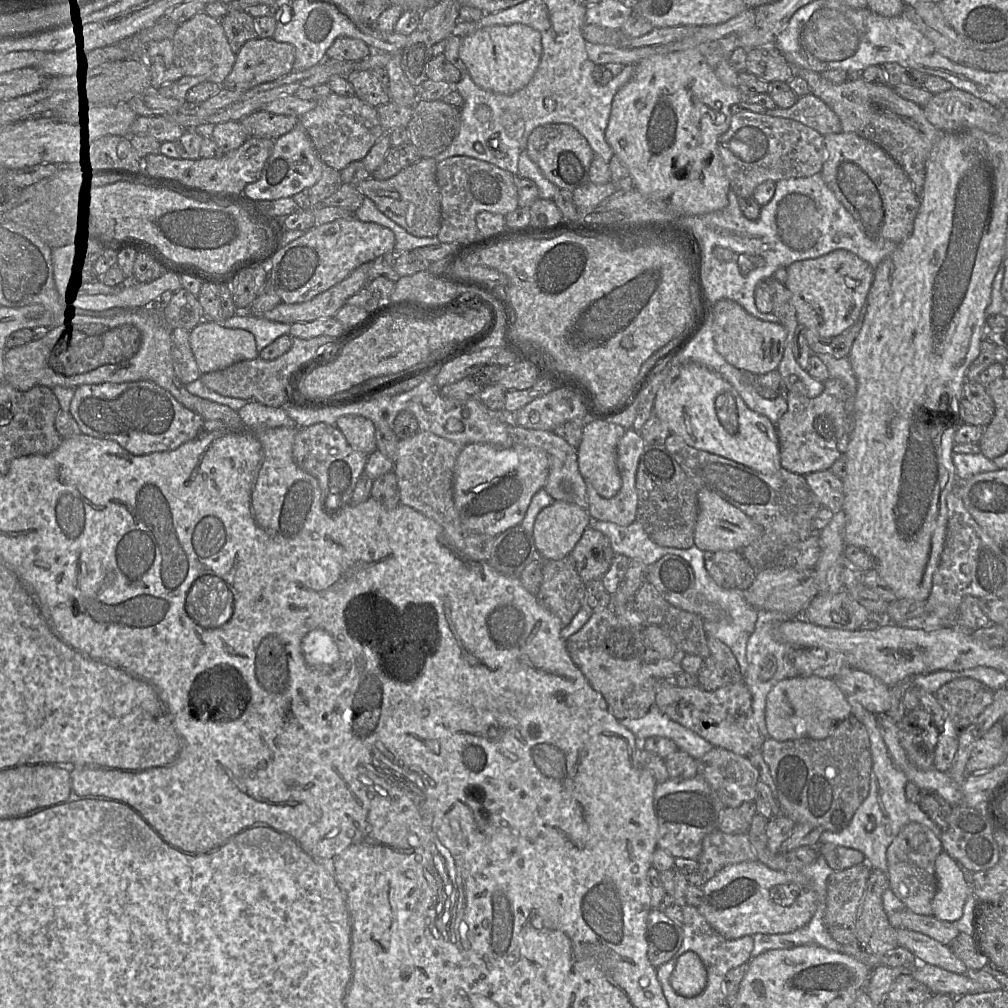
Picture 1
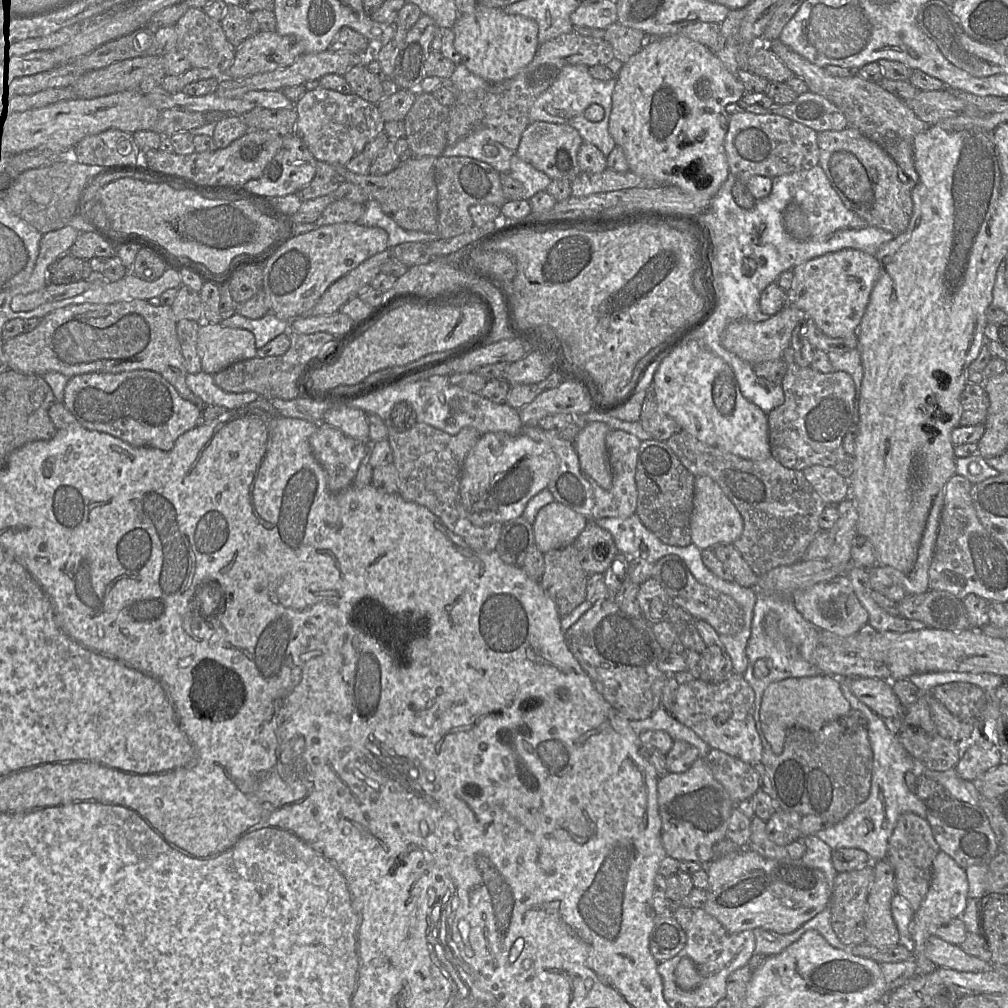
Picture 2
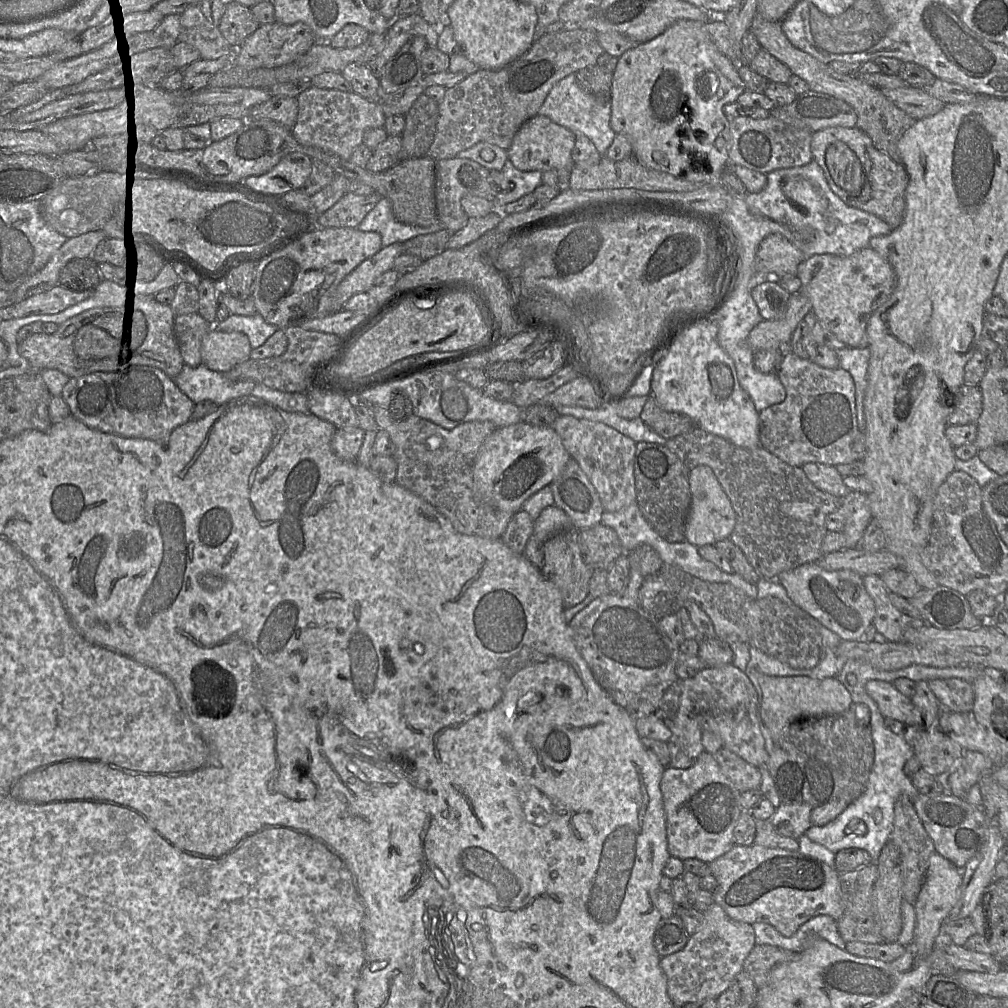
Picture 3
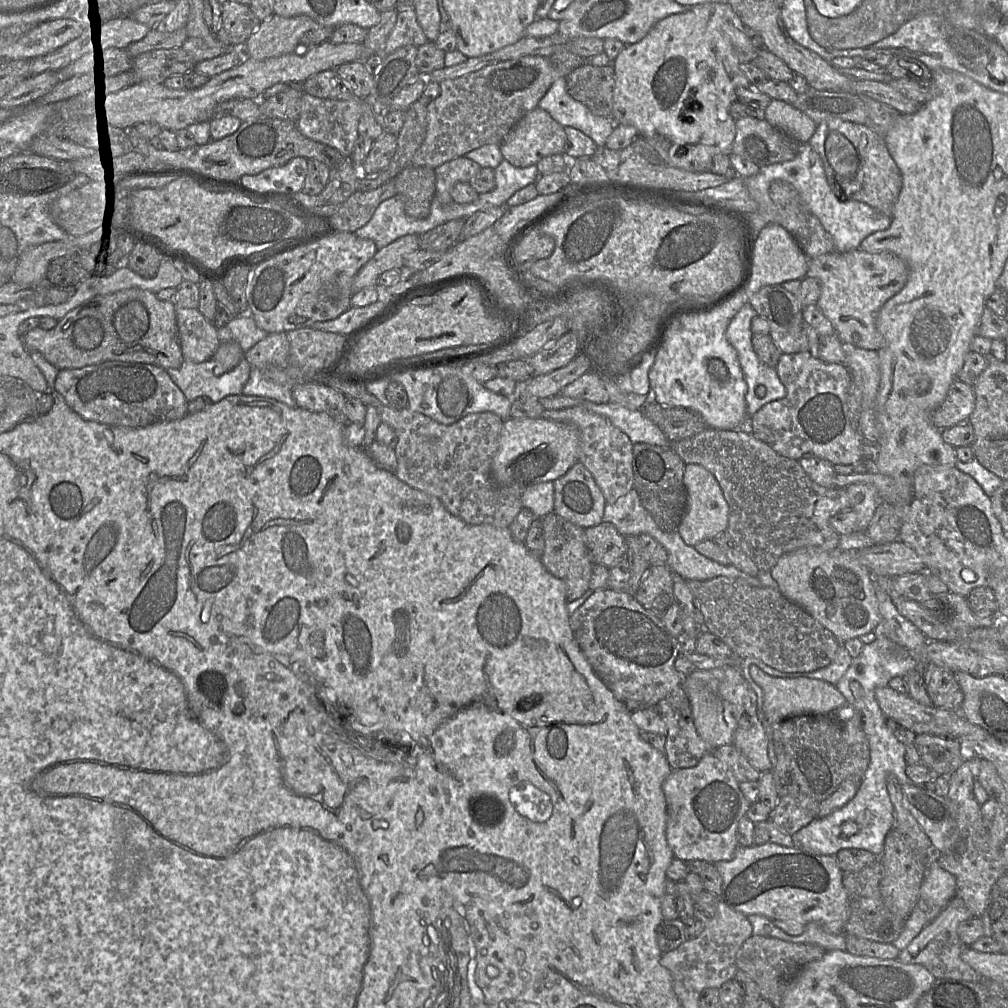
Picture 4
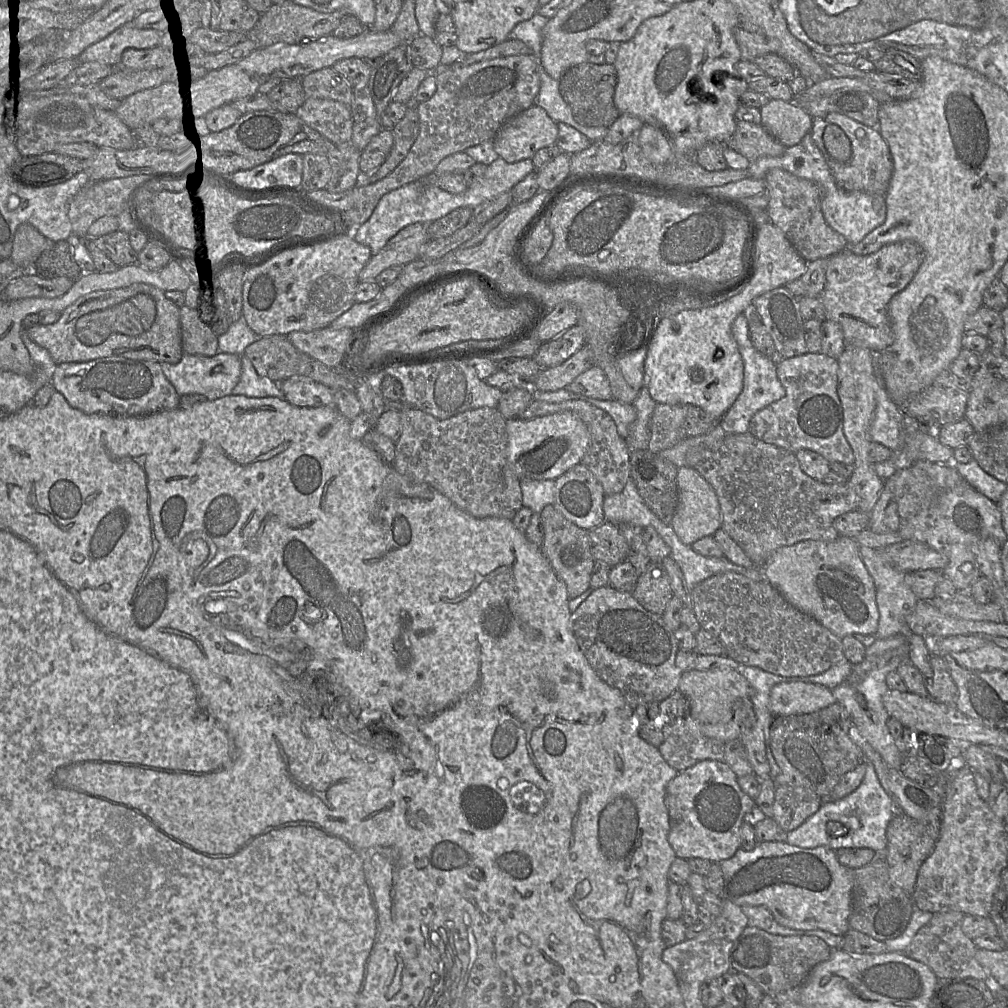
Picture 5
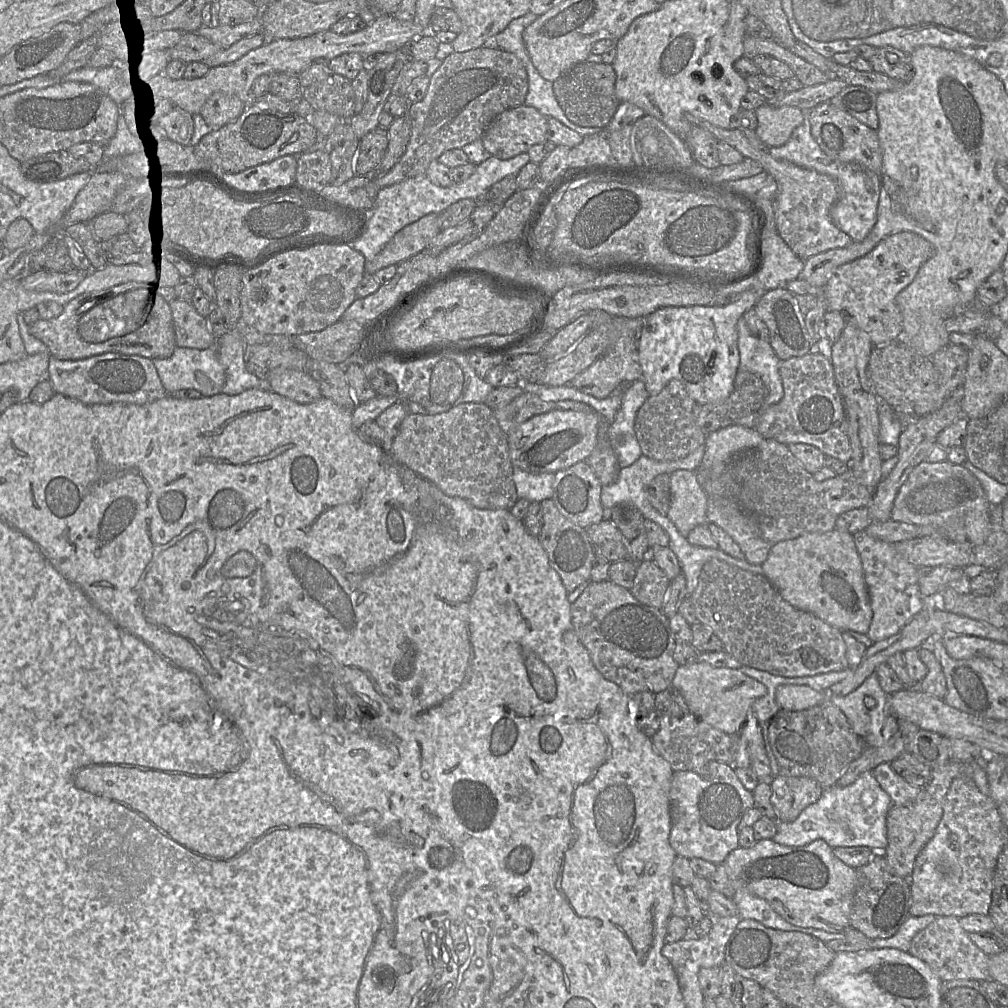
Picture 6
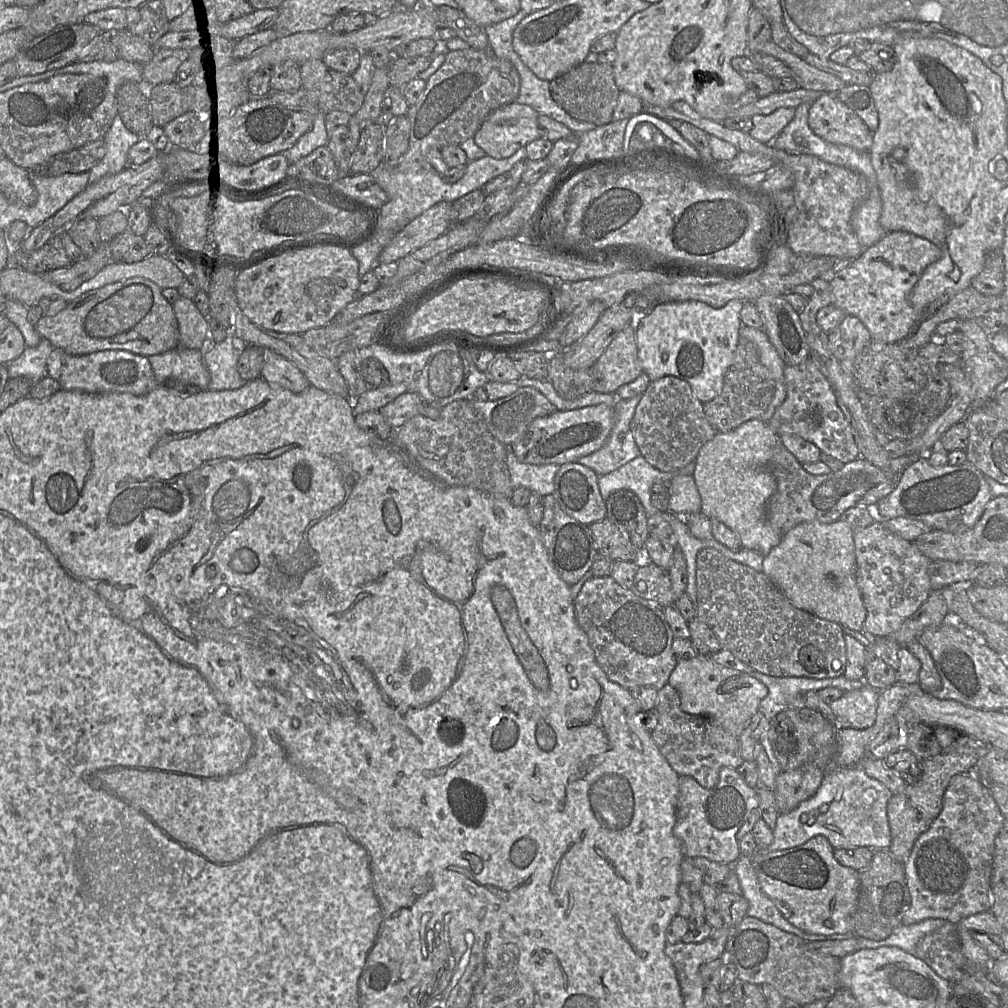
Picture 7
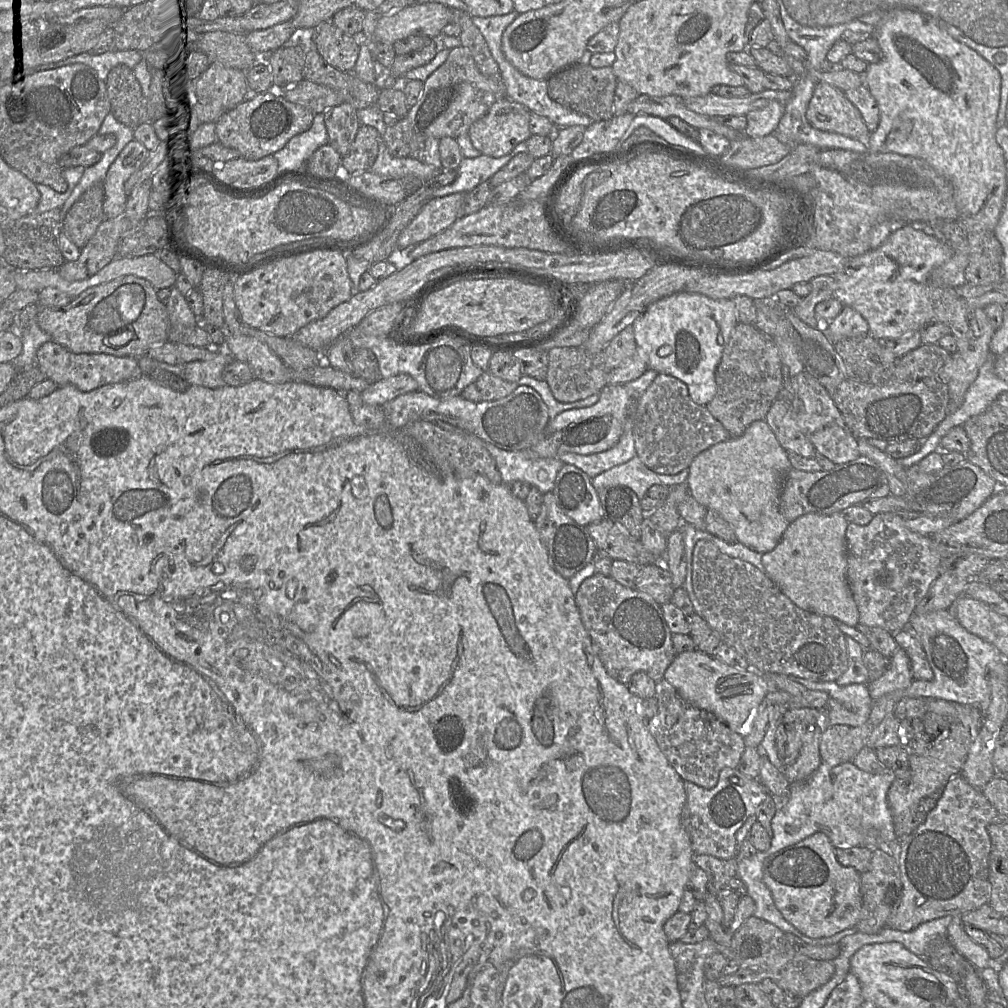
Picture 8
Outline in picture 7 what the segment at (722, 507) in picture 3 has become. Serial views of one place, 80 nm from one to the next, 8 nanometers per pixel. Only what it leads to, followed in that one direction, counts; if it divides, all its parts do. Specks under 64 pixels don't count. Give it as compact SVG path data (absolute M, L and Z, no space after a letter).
M679 475L671 480L669 512L684 519L686 515L702 511L702 501L693 475Z

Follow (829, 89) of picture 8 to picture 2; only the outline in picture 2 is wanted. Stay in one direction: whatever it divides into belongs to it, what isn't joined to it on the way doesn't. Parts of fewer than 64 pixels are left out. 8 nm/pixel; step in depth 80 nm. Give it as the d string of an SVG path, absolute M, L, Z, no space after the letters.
M854 128L819 132L817 143L819 165L846 208L855 212L870 226L894 236L903 233L912 216L911 191L915 184L903 174L891 156Z

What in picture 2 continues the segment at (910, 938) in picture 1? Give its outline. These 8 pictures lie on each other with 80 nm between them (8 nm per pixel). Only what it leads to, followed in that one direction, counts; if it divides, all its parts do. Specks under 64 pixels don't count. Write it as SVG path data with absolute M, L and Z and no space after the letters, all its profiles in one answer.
M937 936L929 937L925 953L936 967L964 972L979 972L990 966L990 963L965 953L959 945L946 942Z

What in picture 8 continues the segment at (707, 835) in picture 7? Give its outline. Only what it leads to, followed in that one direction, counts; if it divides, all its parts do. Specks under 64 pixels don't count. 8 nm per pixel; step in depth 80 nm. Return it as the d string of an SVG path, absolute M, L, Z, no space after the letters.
M738 768L721 770L716 786L705 789L685 781L686 803L682 811L682 825L688 833L694 855L711 855L719 859L732 859L738 854L736 832L751 815L756 814L758 806L767 798L769 792L759 779L752 779Z

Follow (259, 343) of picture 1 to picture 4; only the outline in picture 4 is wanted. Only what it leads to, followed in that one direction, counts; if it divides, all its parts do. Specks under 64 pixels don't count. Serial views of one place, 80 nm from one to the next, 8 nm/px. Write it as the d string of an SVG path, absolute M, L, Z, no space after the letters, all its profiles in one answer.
M248 313L233 316L225 326L218 329L220 343L235 341L239 343L244 352L268 334L256 325L255 320Z

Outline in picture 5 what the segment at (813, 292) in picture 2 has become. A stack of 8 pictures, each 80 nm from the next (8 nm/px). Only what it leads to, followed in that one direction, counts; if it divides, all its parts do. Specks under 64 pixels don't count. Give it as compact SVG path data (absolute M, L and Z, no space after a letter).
M905 240L884 245L864 256L843 250L827 259L826 284L820 297L827 319L840 324L846 346L863 347L873 353L886 350L894 342L888 303L915 276L924 260L923 248Z

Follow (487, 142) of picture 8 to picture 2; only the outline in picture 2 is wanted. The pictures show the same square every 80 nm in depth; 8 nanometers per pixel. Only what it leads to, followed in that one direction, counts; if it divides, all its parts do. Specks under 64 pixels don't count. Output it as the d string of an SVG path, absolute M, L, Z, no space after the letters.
M537 121L530 123L523 132L516 155L537 170L544 172L552 180L562 179L572 182L581 173L577 155L582 143L583 138L570 125Z

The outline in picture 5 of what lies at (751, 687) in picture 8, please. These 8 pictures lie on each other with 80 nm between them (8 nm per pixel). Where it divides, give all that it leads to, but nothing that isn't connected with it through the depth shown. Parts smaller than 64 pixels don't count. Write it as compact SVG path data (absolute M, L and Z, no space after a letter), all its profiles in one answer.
M711 669L711 670L690 670L683 672L678 684L680 691L687 699L691 716L699 726L703 735L709 738L720 740L724 743L740 737L740 726L736 722L736 709L743 699L750 698L750 684L744 676L734 669Z

